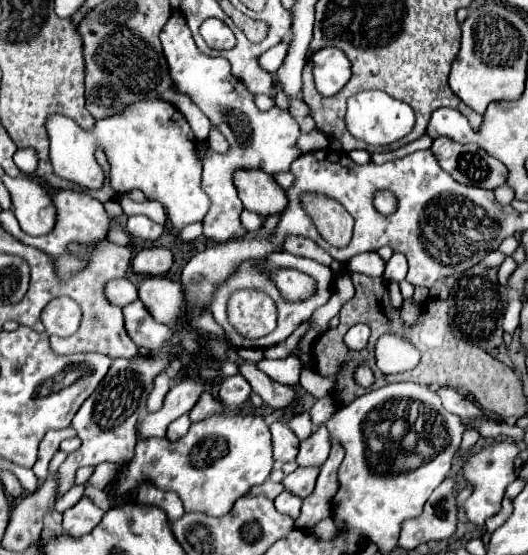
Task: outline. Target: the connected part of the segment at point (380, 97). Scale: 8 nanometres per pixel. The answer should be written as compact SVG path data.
M364 91L356 93L348 99L348 113L346 125L350 127L356 139L362 139L370 145L388 145L392 141L402 139L414 127L414 111L410 105L382 93L382 91Z

